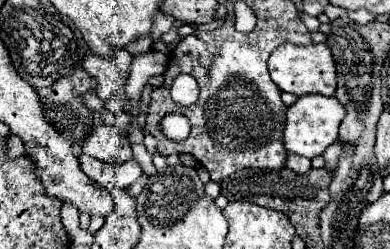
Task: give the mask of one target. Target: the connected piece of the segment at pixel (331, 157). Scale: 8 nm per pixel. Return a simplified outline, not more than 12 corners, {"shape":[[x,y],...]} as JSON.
{"shape":[[333,143],[325,149],[323,157],[327,169],[337,167],[337,159],[341,157],[341,143]]}

